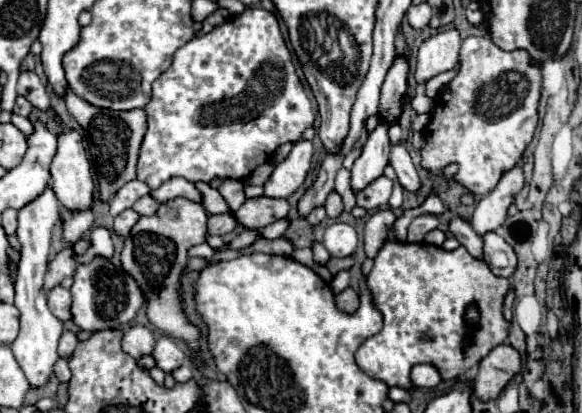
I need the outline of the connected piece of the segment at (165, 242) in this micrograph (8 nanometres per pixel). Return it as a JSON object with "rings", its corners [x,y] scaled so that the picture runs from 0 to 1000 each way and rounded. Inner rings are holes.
{"rings":[[[301,477],[297,487],[287,487],[273,501],[273,516],[259,525],[239,525],[239,535],[229,545],[222,574],[215,574],[215,593],[208,608],[208,646],[218,656],[239,690],[246,719],[249,719],[249,758],[253,772],[284,811],[314,826],[328,855],[332,884],[338,893],[352,889],[352,874],[342,860],[345,835],[345,801],[338,787],[332,787],[318,753],[311,729],[311,661],[321,646],[325,632],[325,603],[332,593],[356,584],[356,511],[349,496],[332,492],[318,477]]]}

